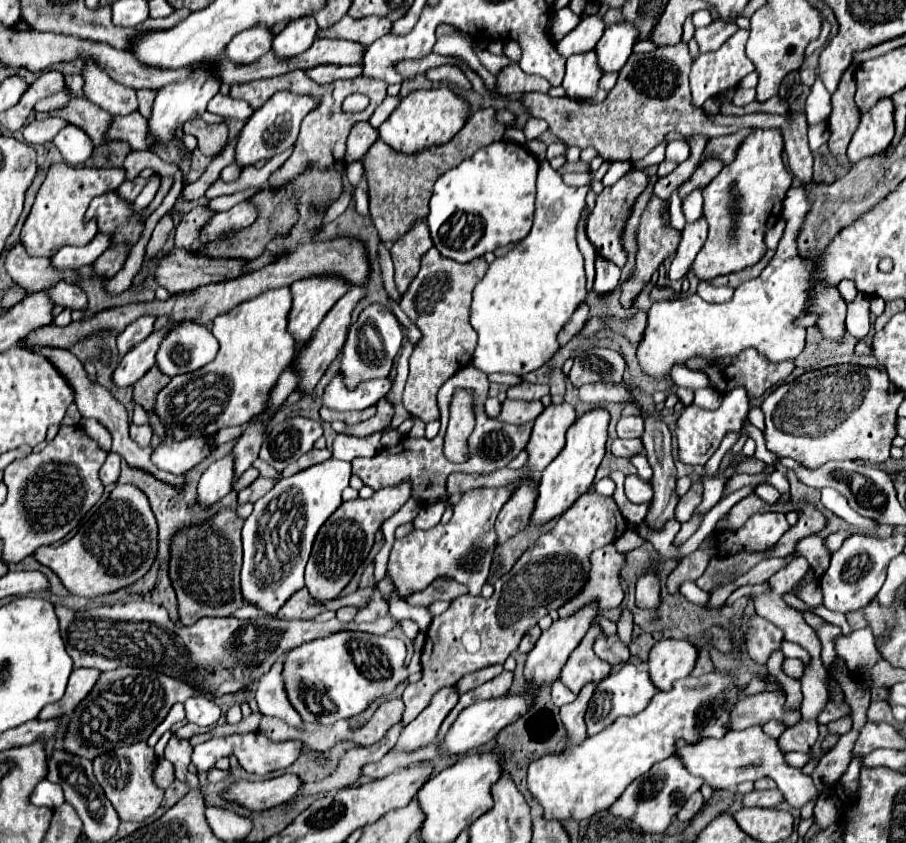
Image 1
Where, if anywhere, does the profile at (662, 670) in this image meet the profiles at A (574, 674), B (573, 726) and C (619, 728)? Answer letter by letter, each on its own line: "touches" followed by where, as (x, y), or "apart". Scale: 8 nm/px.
A: apart
B: apart
C: touches (673, 684)

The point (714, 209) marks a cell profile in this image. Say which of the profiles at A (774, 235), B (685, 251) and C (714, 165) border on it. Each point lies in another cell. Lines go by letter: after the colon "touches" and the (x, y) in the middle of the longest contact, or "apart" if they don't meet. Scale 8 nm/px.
A: touches (767, 230)
B: touches (705, 239)
C: touches (713, 177)

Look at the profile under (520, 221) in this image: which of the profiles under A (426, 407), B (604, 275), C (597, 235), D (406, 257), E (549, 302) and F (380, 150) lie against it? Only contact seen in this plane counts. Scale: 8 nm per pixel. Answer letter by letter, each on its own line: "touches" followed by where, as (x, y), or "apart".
A: touches (454, 258)
B: apart
C: apart
D: touches (429, 231)
E: touches (534, 204)
F: touches (453, 167)

